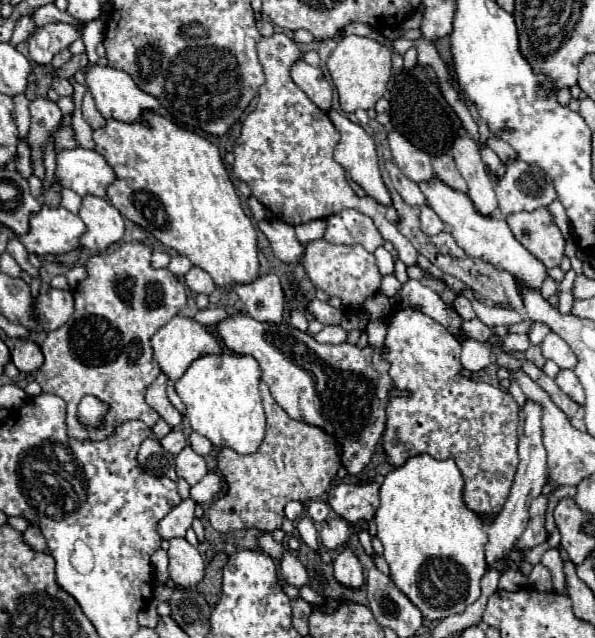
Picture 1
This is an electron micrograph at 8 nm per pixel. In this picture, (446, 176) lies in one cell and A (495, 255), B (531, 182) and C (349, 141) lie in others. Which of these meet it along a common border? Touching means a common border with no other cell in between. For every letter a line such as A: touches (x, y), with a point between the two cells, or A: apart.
A: touches (449, 186)
B: apart
C: apart

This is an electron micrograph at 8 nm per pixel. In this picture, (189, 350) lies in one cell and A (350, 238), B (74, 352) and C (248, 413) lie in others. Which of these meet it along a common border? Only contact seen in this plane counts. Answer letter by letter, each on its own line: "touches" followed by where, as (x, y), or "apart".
A: apart
B: touches (151, 343)
C: touches (195, 360)

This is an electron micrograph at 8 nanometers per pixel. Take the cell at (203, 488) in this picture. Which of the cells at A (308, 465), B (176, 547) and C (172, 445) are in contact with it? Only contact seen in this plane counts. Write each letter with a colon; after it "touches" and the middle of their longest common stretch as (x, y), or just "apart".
A: touches (223, 484)
B: apart
C: apart

